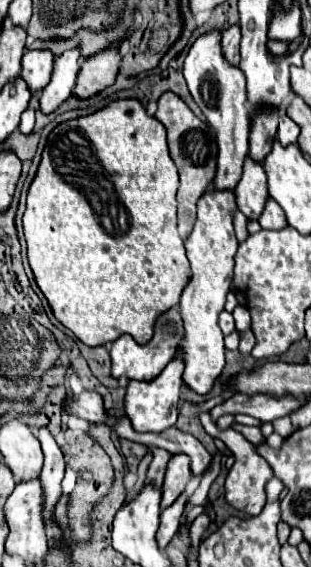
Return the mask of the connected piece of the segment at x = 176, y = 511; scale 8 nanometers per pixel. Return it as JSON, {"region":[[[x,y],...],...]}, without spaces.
{"region":[[[182,493],[170,507],[166,507],[162,513],[160,513],[160,529],[156,533],[156,541],[158,541],[158,547],[164,551],[166,545],[170,543],[170,539],[178,533],[180,529],[180,517],[182,517],[182,511],[184,511],[184,503],[188,501],[186,493]]]}

